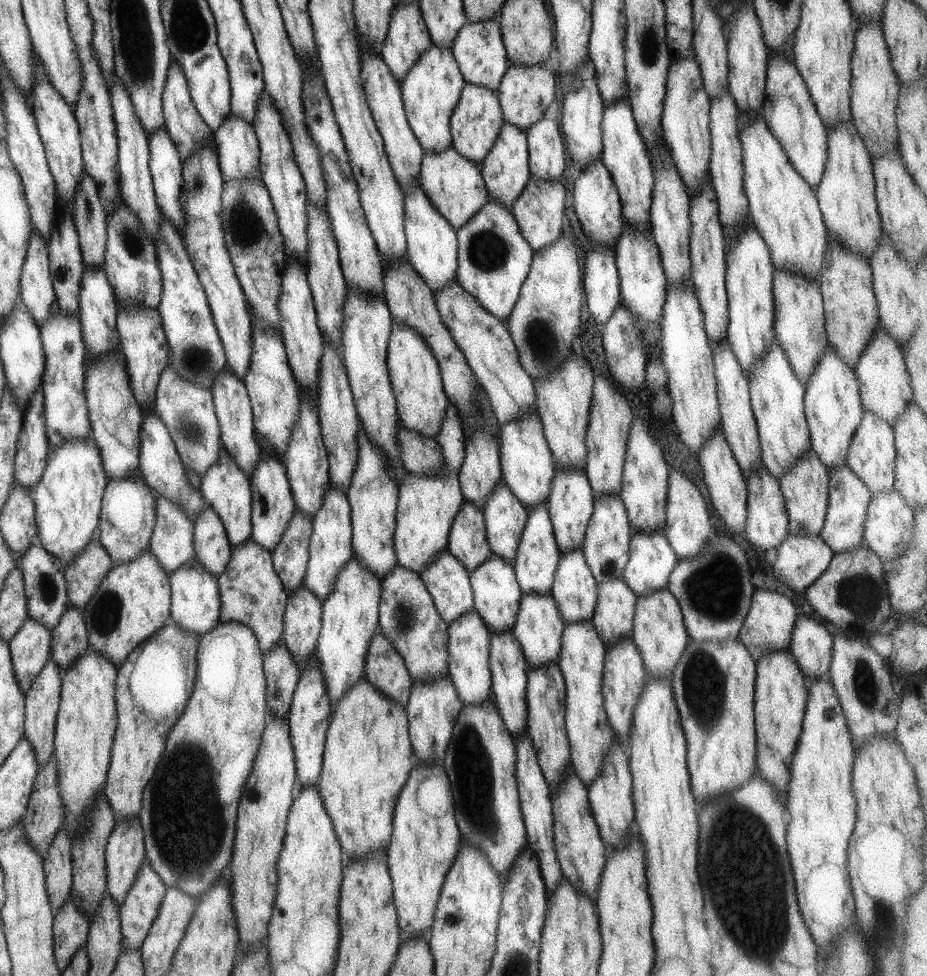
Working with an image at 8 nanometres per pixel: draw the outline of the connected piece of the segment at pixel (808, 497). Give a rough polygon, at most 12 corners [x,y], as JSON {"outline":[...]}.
{"outline":[[809,448],[776,480],[788,531],[818,535],[827,468]]}

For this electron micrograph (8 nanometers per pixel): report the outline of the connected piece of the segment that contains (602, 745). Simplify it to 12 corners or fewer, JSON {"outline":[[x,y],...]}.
{"outline":[[565,623],[556,665],[570,766],[587,787],[615,740],[602,708],[604,645]]}

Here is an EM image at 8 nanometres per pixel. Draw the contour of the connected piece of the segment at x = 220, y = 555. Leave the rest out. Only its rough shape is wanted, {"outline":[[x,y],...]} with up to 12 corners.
{"outline":[[207,504],[192,526],[194,558],[211,575],[231,548]]}

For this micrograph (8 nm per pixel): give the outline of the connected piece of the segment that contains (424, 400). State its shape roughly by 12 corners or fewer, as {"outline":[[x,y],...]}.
{"outline":[[392,321],[384,362],[398,422],[432,438],[449,402],[437,362]]}

